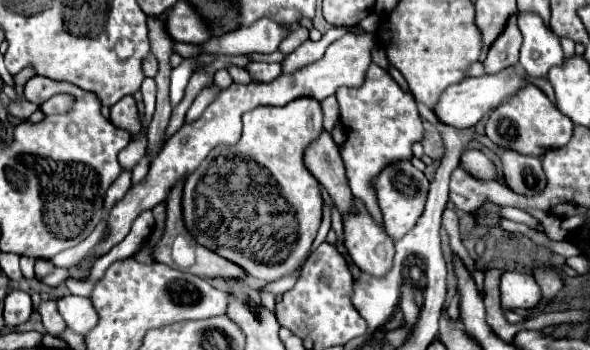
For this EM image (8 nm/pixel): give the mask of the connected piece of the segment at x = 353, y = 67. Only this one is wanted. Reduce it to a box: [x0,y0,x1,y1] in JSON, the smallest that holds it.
[92,31,376,257]

